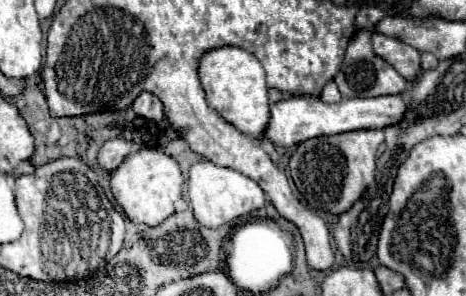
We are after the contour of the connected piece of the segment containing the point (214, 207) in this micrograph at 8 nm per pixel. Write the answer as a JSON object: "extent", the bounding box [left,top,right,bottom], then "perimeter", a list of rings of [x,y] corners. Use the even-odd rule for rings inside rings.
{"extent":[189,159,265,229],"perimeter":[[[207,159],[195,163],[189,171],[189,199],[195,219],[203,227],[213,227],[213,229],[227,225],[233,219],[247,215],[255,209],[261,209],[265,205],[265,193],[253,179],[235,169],[219,167]]]}

